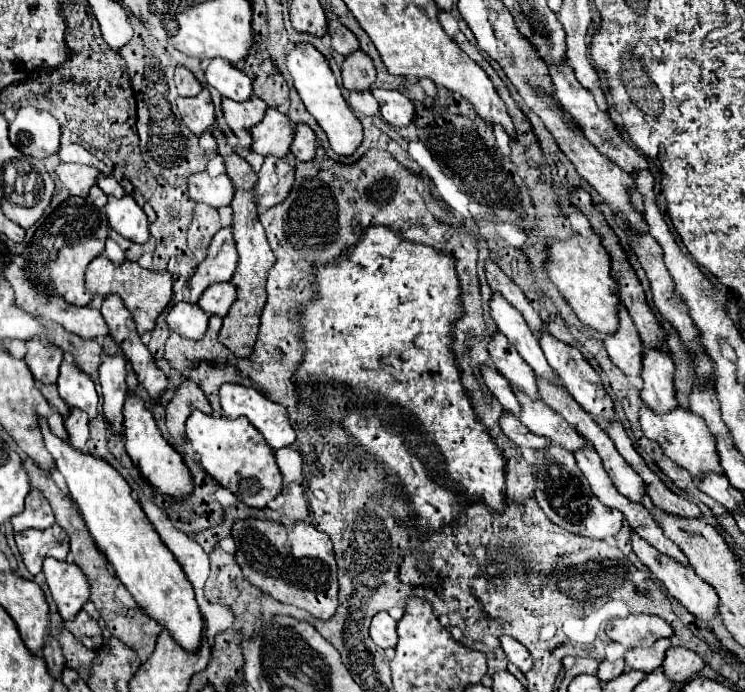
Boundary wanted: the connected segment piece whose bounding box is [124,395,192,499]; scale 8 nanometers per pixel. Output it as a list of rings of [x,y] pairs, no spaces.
[[[128,395],[124,403],[124,439],[126,439],[126,451],[132,459],[132,463],[140,469],[142,477],[162,495],[172,495],[174,499],[182,499],[192,491],[192,475],[188,467],[184,465],[182,455],[162,437],[152,413],[144,407],[142,399],[136,395]]]

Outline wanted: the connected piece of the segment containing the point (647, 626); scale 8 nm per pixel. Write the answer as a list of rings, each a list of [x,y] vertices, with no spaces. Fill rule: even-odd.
[[[628,615],[624,619],[612,619],[608,623],[606,635],[624,645],[626,649],[634,647],[652,647],[662,637],[672,637],[672,627],[654,615]]]

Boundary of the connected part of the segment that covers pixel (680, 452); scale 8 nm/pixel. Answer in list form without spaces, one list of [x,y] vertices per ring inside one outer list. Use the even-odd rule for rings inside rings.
[[[646,405],[640,409],[640,425],[644,435],[658,443],[662,451],[680,467],[684,467],[694,481],[700,481],[706,473],[718,473],[724,475],[724,469],[720,467],[720,457],[716,455],[716,439],[712,439],[712,433],[708,431],[704,419],[700,415],[686,411],[686,409],[674,409],[672,413],[666,415],[654,415]]]

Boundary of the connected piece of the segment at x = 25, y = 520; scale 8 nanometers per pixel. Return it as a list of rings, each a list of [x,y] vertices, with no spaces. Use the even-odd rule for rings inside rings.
[[[32,489],[28,493],[26,507],[22,513],[12,517],[12,525],[16,533],[26,529],[46,529],[54,525],[54,513],[38,489]]]

